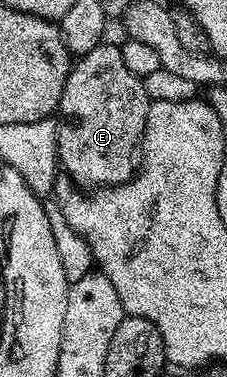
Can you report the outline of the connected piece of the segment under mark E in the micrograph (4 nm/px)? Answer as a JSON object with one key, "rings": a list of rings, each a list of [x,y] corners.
{"rings":[[[105,41],[71,64],[58,108],[57,153],[63,174],[80,189],[129,183],[138,170],[149,97],[144,80],[130,73],[114,42]]]}

